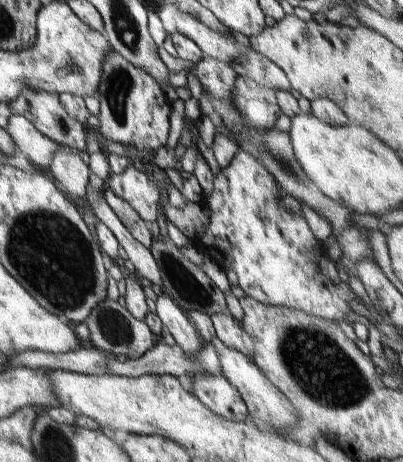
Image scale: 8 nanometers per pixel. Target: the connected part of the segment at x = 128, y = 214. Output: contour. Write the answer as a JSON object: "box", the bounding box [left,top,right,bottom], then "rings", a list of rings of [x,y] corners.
{"box":[101,187,153,251],"rings":[[[103,187],[103,193],[101,193],[103,197],[105,197],[105,201],[109,203],[109,207],[111,207],[111,211],[117,215],[117,219],[127,227],[127,231],[141,243],[141,245],[145,245],[149,251],[151,251],[151,247],[153,247],[153,239],[151,239],[151,235],[149,235],[149,225],[141,219],[141,215],[137,215],[137,211],[133,211],[133,207],[129,205],[129,203],[125,203],[123,199],[119,199],[111,189],[107,189],[107,187]]]}

